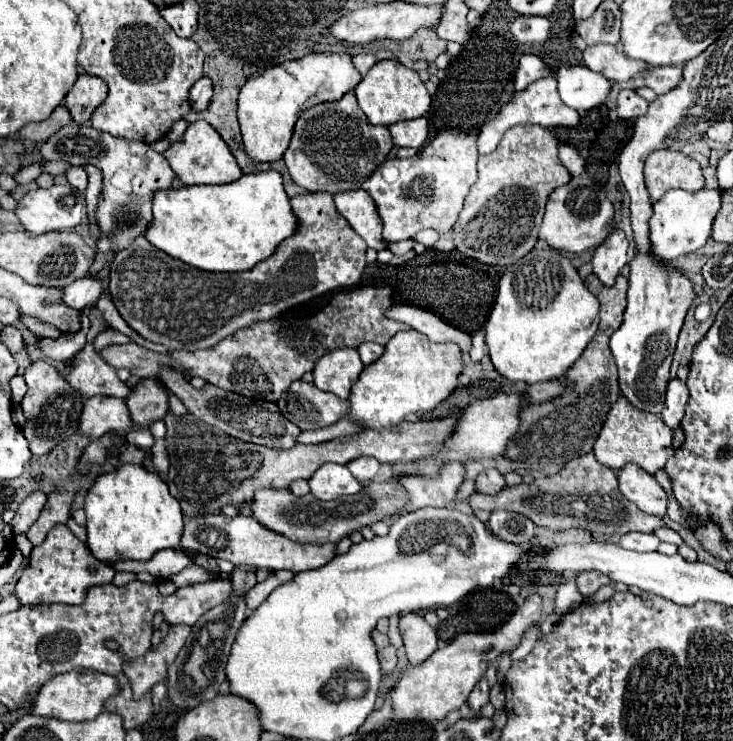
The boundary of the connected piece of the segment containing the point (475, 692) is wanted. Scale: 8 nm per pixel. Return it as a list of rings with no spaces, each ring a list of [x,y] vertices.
[[[482,679],[470,693],[468,697],[468,707],[474,711],[474,713],[480,713],[480,709],[488,703],[488,691],[490,691],[490,685],[486,679]]]

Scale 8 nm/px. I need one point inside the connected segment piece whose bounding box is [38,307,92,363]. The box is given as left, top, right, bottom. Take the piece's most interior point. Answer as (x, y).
(62, 349)

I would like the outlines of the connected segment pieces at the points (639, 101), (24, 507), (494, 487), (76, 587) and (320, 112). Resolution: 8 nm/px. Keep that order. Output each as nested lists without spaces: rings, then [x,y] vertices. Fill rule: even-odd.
[[[622,89],[618,95],[618,117],[620,119],[636,119],[646,113],[648,101],[642,99],[636,91],[632,89]]]
[[[30,493],[26,497],[26,501],[18,507],[18,511],[14,513],[14,519],[10,521],[10,525],[12,525],[16,535],[26,533],[32,527],[32,523],[36,523],[44,503],[46,503],[46,495],[44,493]]]
[[[486,469],[486,471],[480,473],[478,479],[476,479],[476,491],[488,493],[488,495],[498,493],[504,485],[506,485],[504,475],[502,475],[498,469]]]
[[[56,525],[42,545],[34,547],[30,553],[30,563],[22,571],[16,583],[16,595],[22,605],[38,605],[38,603],[66,603],[80,605],[88,593],[88,589],[104,583],[112,583],[114,569],[96,561],[84,541],[80,541],[68,527]]]
[[[350,91],[336,103],[322,103],[310,107],[300,115],[284,163],[294,179],[306,191],[328,191],[332,195],[360,189],[362,183],[376,171],[392,149],[392,135],[388,127],[368,123],[356,95]]]

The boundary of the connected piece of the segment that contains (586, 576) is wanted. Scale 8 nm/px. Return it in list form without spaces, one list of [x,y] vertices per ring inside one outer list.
[[[580,573],[576,577],[576,583],[578,583],[578,591],[584,597],[596,593],[602,585],[610,585],[610,581],[608,581],[608,577],[604,577],[604,573]]]

